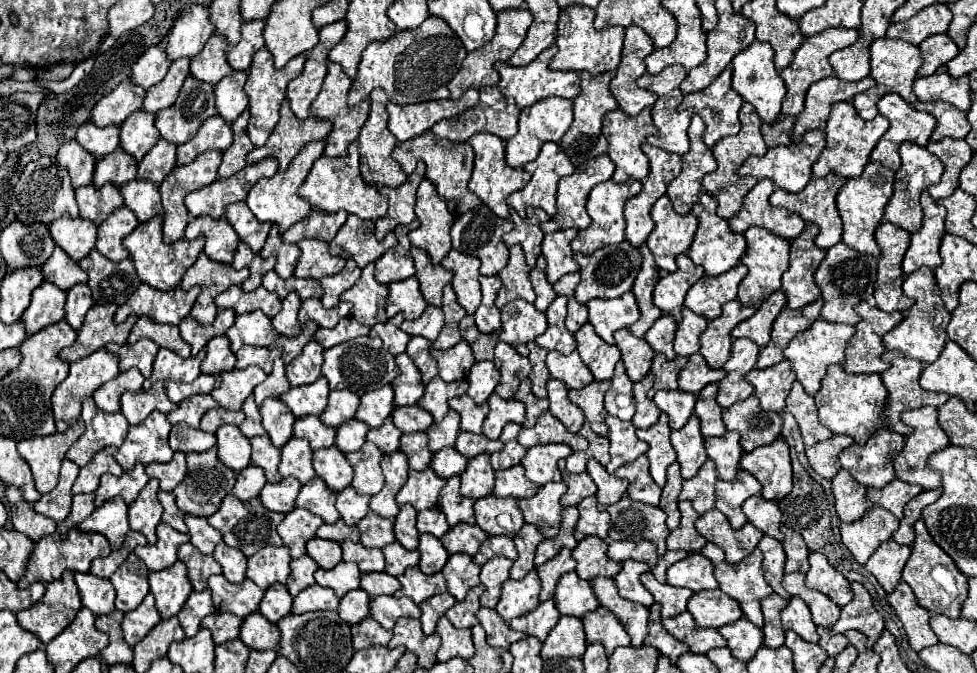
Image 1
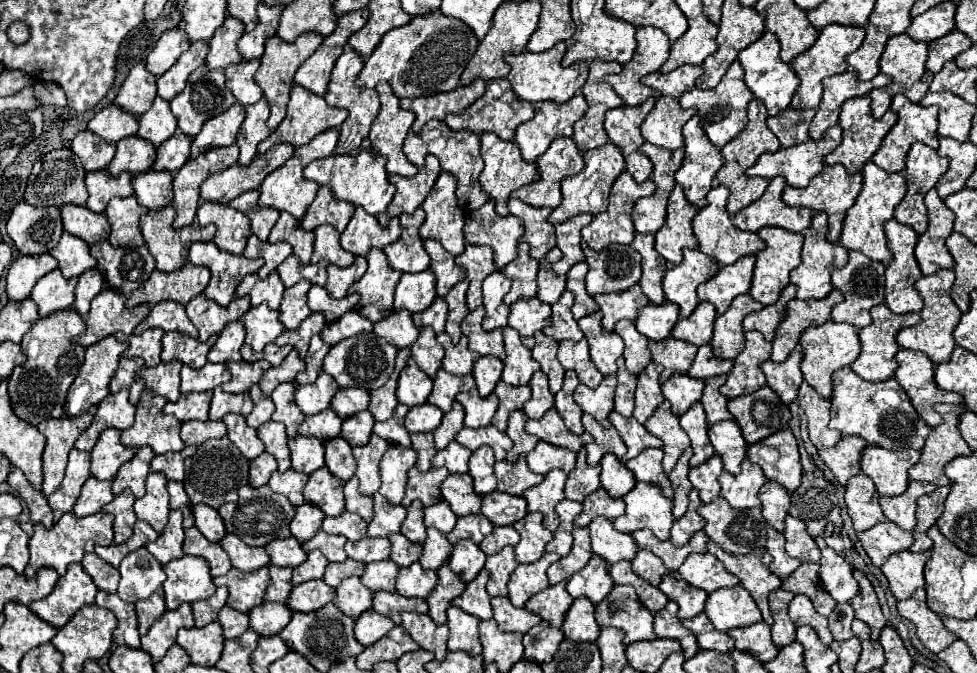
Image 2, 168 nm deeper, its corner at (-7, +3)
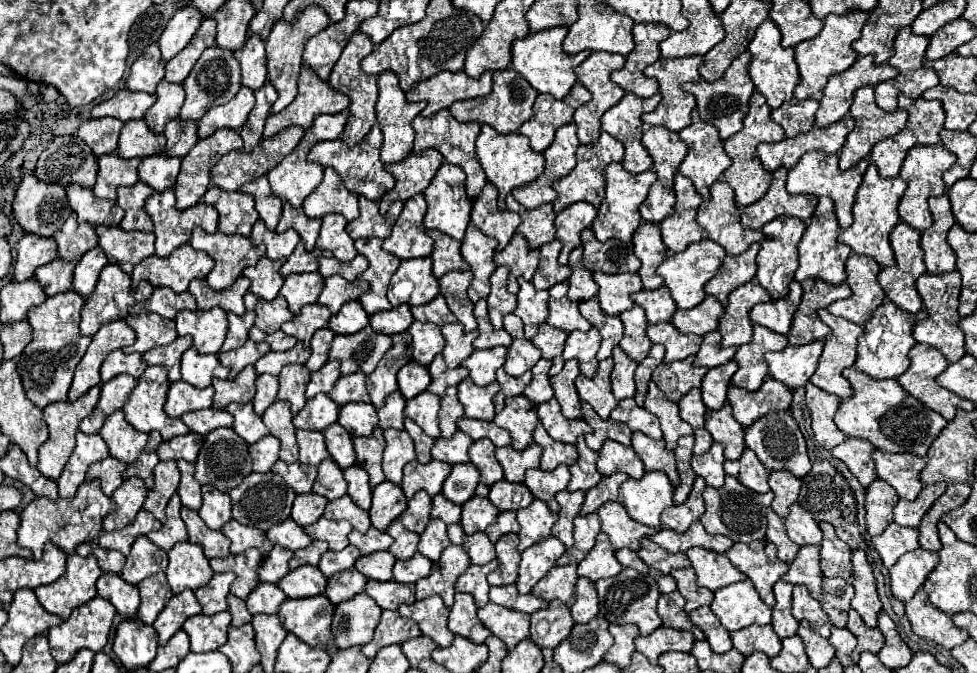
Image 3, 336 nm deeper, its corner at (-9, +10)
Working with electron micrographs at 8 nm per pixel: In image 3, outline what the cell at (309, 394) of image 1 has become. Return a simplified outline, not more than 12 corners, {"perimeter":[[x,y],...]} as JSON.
{"perimeter":[[326,362],[306,388],[306,398],[330,392],[340,378],[340,362]]}

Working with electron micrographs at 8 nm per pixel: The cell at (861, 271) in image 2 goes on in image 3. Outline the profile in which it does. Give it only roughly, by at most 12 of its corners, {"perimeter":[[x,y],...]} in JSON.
{"perimeter":[[850,254],[852,296],[830,304],[834,316],[864,326],[884,300],[874,258]]}

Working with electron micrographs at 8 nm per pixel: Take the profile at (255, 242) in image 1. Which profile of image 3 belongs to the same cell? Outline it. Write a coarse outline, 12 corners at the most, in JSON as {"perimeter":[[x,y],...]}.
{"perimeter":[[266,176],[240,190],[254,196],[256,210],[270,230],[282,216],[282,200]]}

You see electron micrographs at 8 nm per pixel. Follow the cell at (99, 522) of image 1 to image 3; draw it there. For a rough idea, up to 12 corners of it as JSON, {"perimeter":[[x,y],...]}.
{"perimeter":[[138,478],[124,480],[112,494],[116,510],[104,518],[104,530],[134,520],[148,490]]}

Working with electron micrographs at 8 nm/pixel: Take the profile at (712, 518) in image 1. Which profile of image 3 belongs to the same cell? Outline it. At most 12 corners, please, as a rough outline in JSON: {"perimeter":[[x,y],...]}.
{"perimeter":[[734,476],[706,486],[708,534],[750,544],[766,534],[774,492],[748,490]]}

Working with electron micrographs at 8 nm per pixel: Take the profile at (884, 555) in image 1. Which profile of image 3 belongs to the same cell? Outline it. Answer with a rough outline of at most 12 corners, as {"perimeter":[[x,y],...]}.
{"perimeter":[[922,548],[890,568],[894,598],[908,602],[938,566]]}

